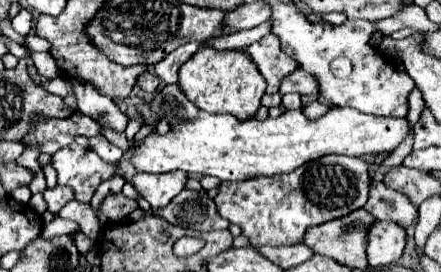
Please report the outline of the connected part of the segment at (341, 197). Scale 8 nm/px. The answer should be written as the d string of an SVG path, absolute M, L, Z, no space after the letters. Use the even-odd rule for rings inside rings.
M322 156L318 160L306 162L290 174L266 176L266 178L246 178L246 182L222 182L218 186L218 194L214 198L218 212L222 218L242 228L242 234L250 240L252 246L292 246L300 244L306 228L318 226L336 218L342 218L366 204L368 198L368 166L362 158L350 156Z

